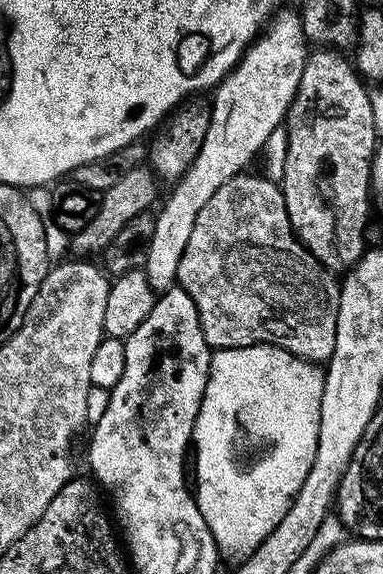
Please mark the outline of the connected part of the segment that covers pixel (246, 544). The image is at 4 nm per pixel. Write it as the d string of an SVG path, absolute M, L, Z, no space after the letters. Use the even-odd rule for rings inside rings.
M245 346L231 350L214 350L210 360L210 378L206 381L200 412L194 421L192 439L192 478L198 481L196 501L208 528L223 555L250 554L284 520L288 508L300 492L312 460L320 432L320 400L324 374L315 363L297 358L279 346ZM238 425L271 450L266 450L247 470L238 467L234 441Z

